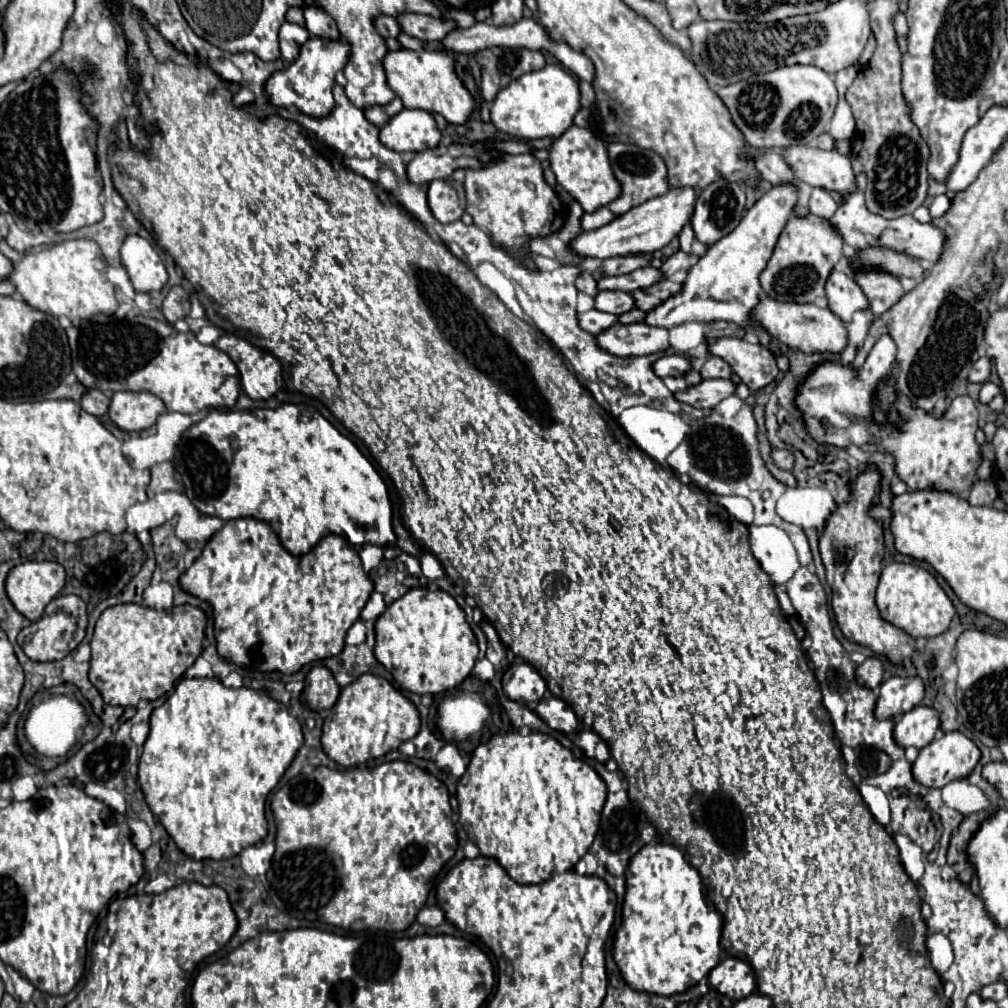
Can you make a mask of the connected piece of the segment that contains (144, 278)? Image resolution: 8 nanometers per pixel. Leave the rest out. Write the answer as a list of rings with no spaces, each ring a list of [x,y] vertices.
[[[136,234],[128,236],[122,244],[120,254],[136,292],[154,294],[164,288],[168,282],[168,272],[146,238],[140,238]]]

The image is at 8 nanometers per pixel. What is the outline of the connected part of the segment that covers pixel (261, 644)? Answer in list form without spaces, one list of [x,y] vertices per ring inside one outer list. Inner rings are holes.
[[[238,518],[224,522],[222,530],[210,538],[200,558],[182,574],[182,590],[210,602],[214,610],[214,632],[218,654],[242,668],[256,668],[260,672],[294,674],[302,666],[338,656],[344,648],[344,638],[350,626],[360,618],[374,584],[364,572],[356,548],[342,536],[330,534],[314,546],[308,554],[292,556],[286,552],[270,528],[270,524],[256,518]]]

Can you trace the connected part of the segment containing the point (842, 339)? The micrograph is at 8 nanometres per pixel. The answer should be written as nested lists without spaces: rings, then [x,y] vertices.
[[[760,298],[758,310],[754,310],[754,320],[768,330],[774,338],[778,338],[784,346],[792,350],[800,350],[804,354],[842,354],[850,344],[846,324],[828,308],[818,308],[814,304],[794,304],[794,302],[778,302],[770,298]]]

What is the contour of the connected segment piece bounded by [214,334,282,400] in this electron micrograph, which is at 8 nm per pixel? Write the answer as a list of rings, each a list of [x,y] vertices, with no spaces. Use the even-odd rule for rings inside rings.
[[[232,334],[220,336],[214,342],[214,346],[226,352],[232,358],[232,362],[238,366],[242,390],[252,400],[268,400],[280,390],[282,386],[280,366],[274,358],[266,356],[264,350]]]

